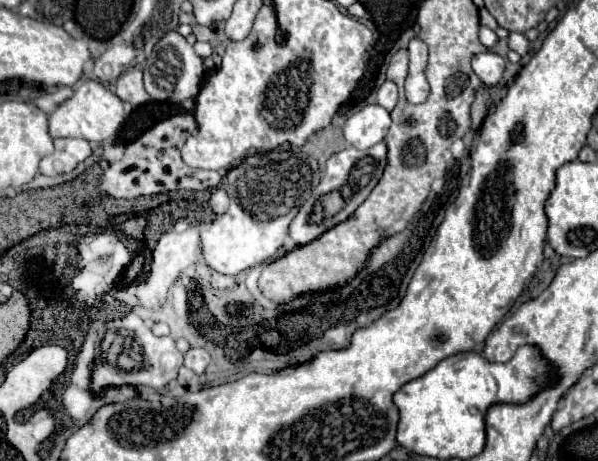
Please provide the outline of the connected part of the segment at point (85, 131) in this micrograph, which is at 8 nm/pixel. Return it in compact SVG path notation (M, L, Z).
M85 80L77 86L75 94L49 116L49 134L51 138L83 138L87 142L103 142L115 136L121 130L123 122L123 102L101 82Z

